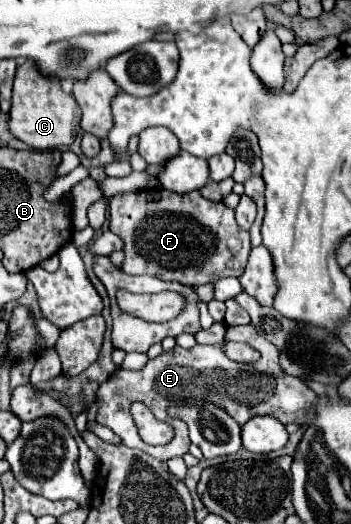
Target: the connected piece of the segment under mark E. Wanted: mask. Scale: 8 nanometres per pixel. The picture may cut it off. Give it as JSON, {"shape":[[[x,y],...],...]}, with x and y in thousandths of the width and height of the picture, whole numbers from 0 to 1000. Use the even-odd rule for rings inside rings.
{"shape":[[[681,620],[681,624],[647,624],[641,655],[681,651],[704,655],[721,666],[744,674],[744,685],[732,693],[670,693],[652,681],[641,681],[635,658],[556,658],[550,666],[499,662],[493,670],[470,670],[442,685],[425,685],[419,697],[396,708],[350,704],[339,700],[282,742],[276,742],[276,796],[271,803],[293,815],[311,815],[322,826],[333,826],[350,838],[350,849],[402,857],[442,876],[476,880],[487,872],[521,872],[538,861],[538,826],[533,811],[516,800],[493,800],[476,792],[476,777],[499,773],[538,773],[556,765],[601,765],[613,773],[630,773],[647,781],[647,788],[681,807],[698,811],[709,800],[732,792],[772,792],[795,800],[806,811],[846,807],[875,811],[897,796],[897,765],[903,754],[846,719],[812,716],[795,697],[795,674],[778,655],[766,655],[749,639],[732,635],[721,620]],[[373,769],[413,769],[447,800],[481,803],[481,811],[499,819],[499,834],[481,849],[436,853],[402,842],[390,826],[390,811],[373,796]]]}

